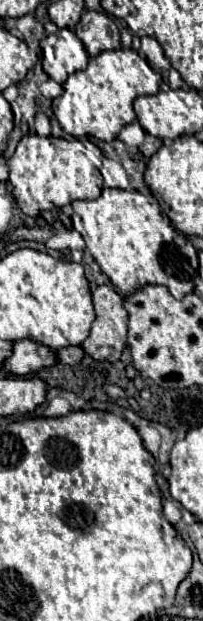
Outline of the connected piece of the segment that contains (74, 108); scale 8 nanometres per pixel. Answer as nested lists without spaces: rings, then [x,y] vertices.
[[[108,50],[90,58],[88,68],[74,72],[64,82],[64,92],[52,100],[52,112],[64,132],[82,138],[98,138],[104,142],[116,140],[120,130],[130,124],[134,114],[134,100],[142,94],[156,94],[160,90],[160,74],[134,50]]]

